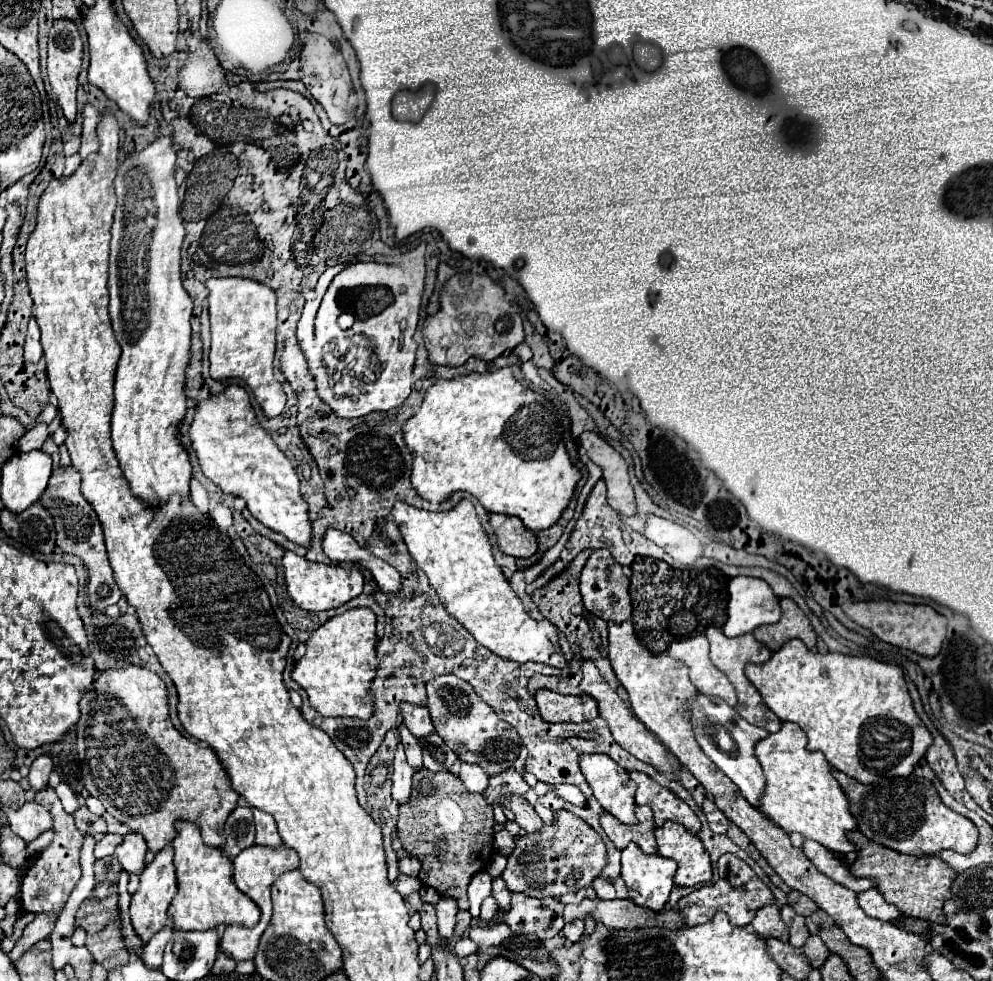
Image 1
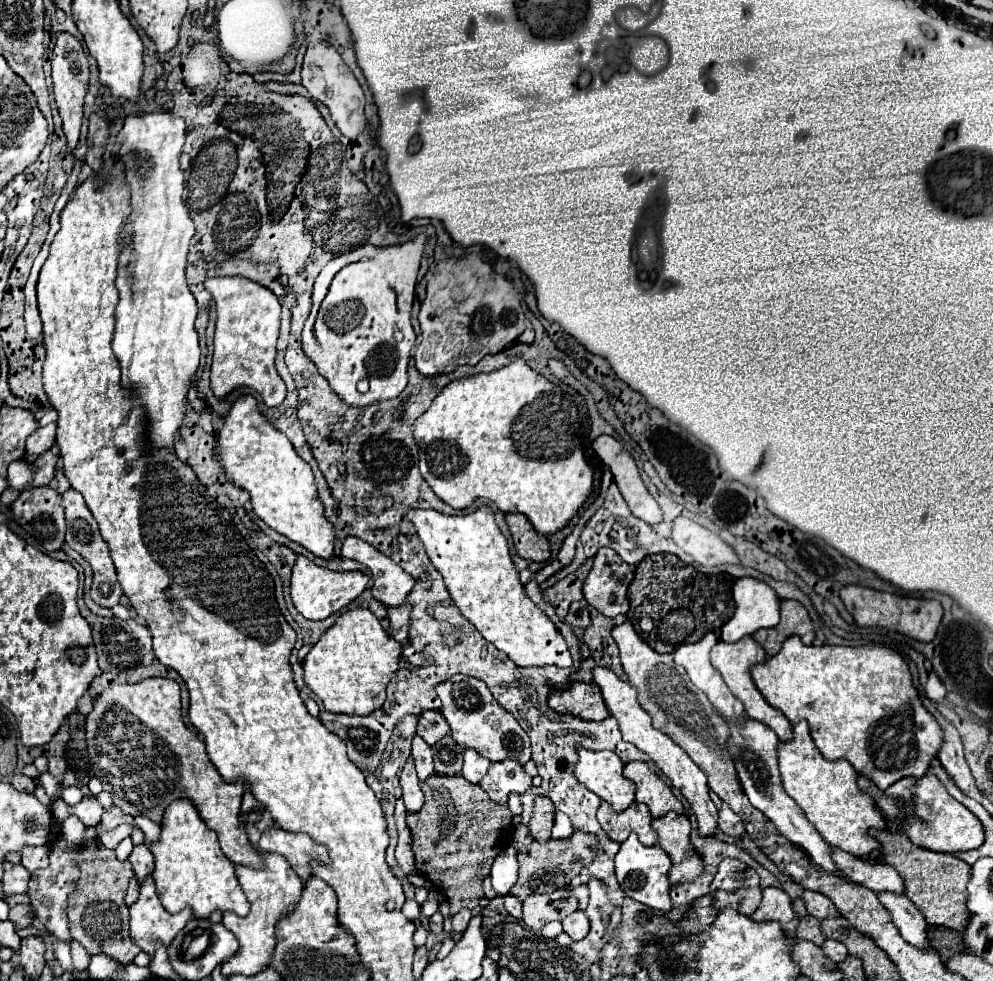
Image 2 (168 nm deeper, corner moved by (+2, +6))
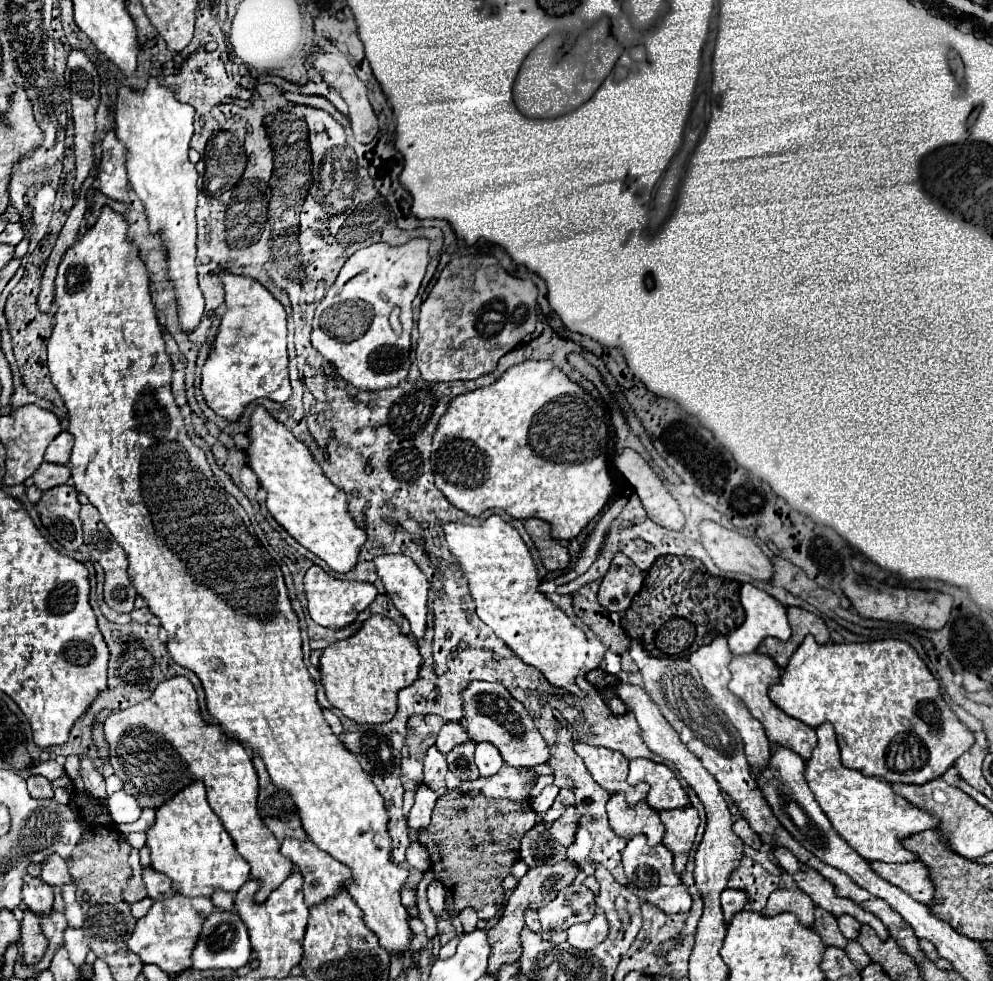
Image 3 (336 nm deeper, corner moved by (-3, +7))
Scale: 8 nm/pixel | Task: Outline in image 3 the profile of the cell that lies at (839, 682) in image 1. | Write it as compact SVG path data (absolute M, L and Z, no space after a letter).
M806 636L782 670L780 682L770 688L770 700L810 728L830 722L838 734L842 764L864 772L864 776L878 776L892 784L926 784L940 778L974 744L974 734L954 716L944 700L940 682L932 676L918 652L904 640L816 644L814 636Z

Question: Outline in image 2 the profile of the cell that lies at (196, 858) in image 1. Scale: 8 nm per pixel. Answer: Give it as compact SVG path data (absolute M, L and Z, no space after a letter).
M181 799L181 801L173 801L167 807L167 811L163 815L163 823L161 823L161 839L155 845L151 845L151 853L155 857L153 879L157 883L157 895L169 913L177 913L185 905L189 905L193 911L193 917L199 917L199 919L207 919L213 911L221 911L221 913L233 911L237 915L249 913L251 905L249 905L247 897L241 893L241 885L233 871L235 865L223 855L217 835L201 821L201 817L191 801Z

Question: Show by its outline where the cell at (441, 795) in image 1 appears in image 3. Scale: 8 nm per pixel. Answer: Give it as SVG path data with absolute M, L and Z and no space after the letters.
M450 790L438 798L432 824L418 834L418 840L428 848L432 870L446 890L454 894L458 910L472 906L482 920L488 920L502 908L502 880L512 874L512 864L520 860L520 840L534 824L538 824L538 814L532 810L528 798L520 802L486 796L472 798L460 796L458 790Z

